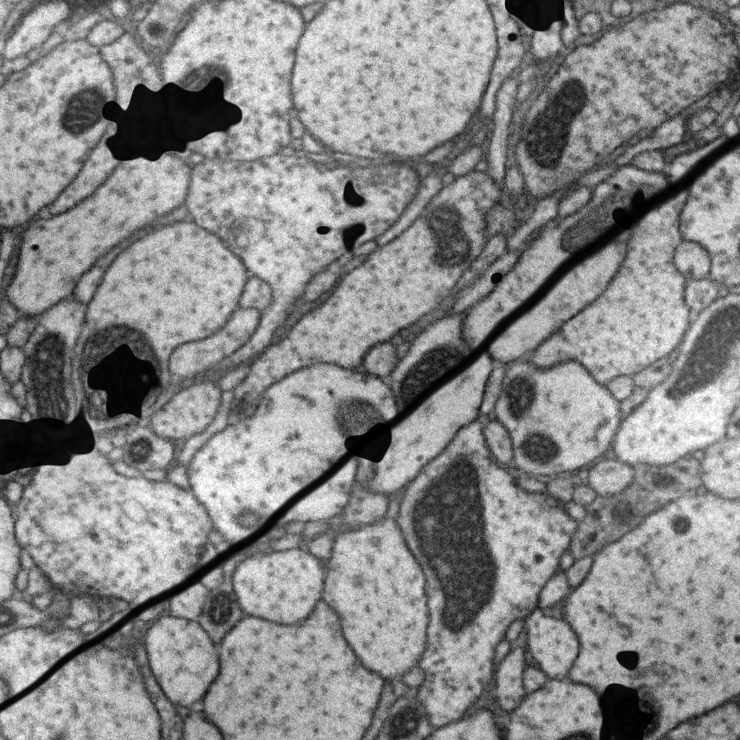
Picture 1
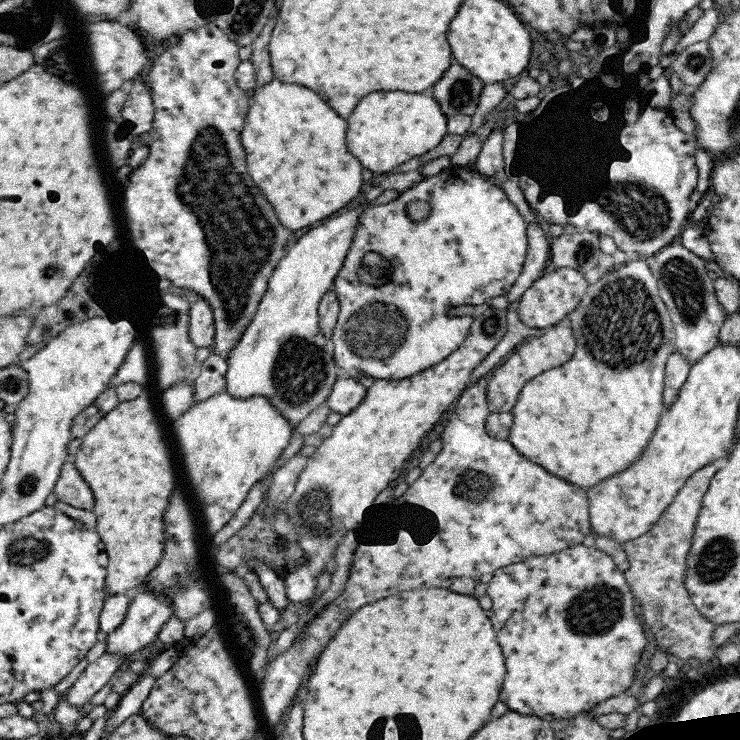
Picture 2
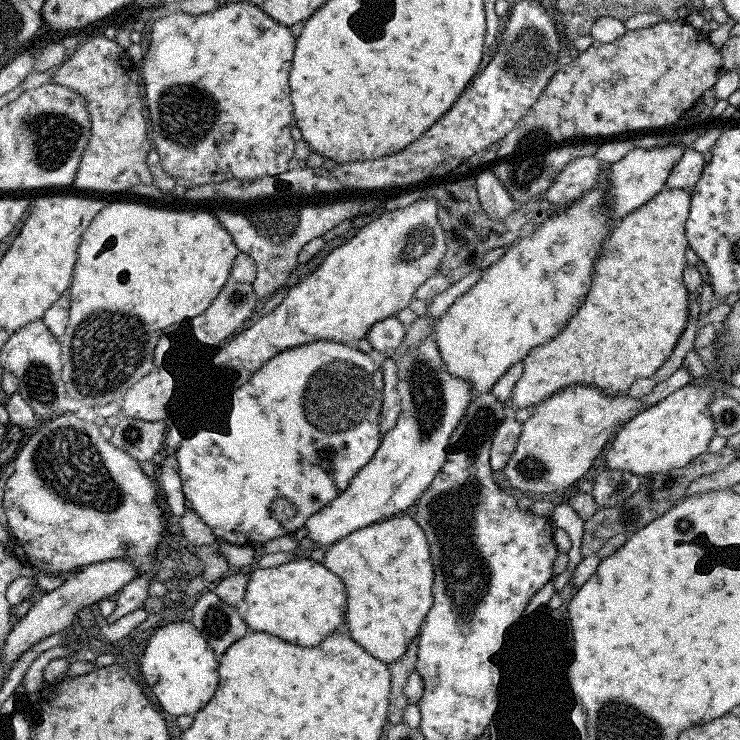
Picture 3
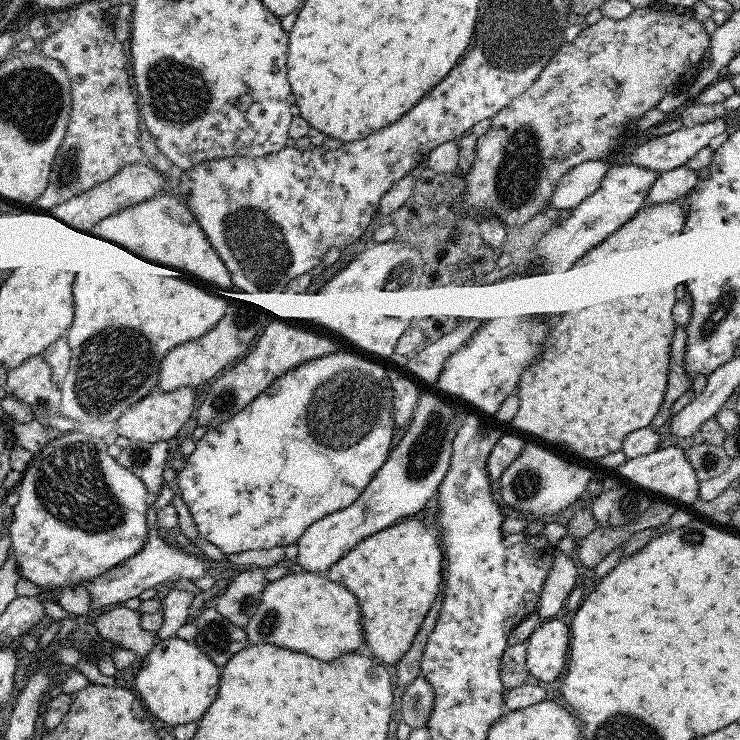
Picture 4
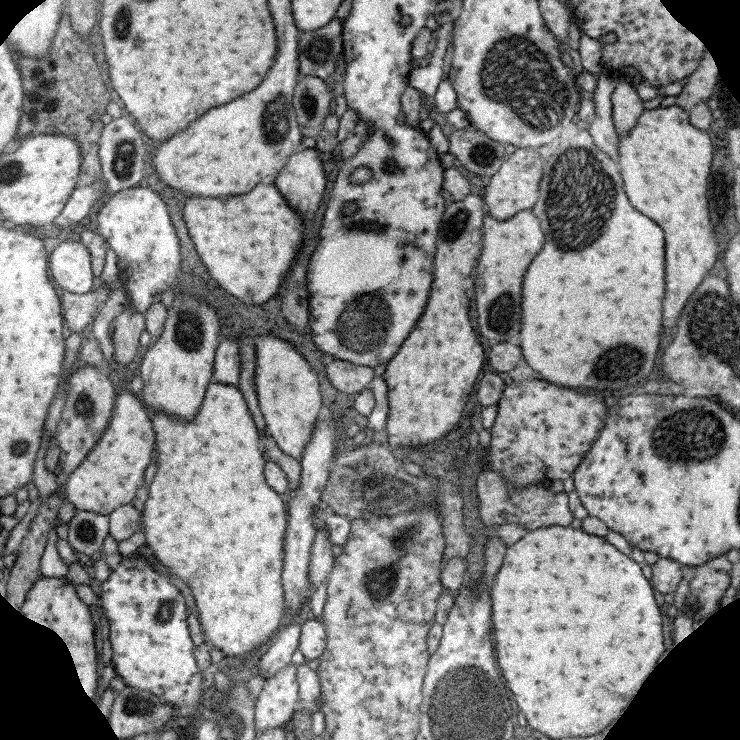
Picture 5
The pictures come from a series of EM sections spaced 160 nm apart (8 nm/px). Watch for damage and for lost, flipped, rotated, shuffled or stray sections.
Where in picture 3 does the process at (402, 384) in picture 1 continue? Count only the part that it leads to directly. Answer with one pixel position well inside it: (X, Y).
(431, 402)

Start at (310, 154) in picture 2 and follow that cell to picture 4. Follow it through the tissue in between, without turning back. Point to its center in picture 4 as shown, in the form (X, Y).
(395, 575)

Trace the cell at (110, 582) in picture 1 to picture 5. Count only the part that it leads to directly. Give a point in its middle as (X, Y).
(512, 86)

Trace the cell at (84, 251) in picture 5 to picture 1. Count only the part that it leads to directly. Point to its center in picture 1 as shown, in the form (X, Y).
(553, 646)

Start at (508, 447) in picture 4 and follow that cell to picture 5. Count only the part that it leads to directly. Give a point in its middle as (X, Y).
(227, 368)

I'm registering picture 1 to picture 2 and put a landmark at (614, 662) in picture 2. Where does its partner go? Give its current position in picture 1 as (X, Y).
(187, 38)

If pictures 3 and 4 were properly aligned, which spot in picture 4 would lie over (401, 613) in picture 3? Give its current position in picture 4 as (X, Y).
(404, 624)

